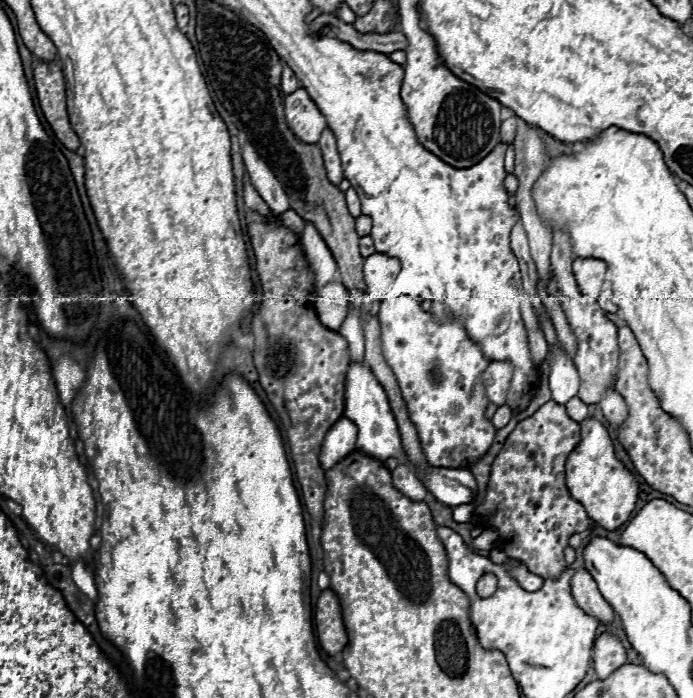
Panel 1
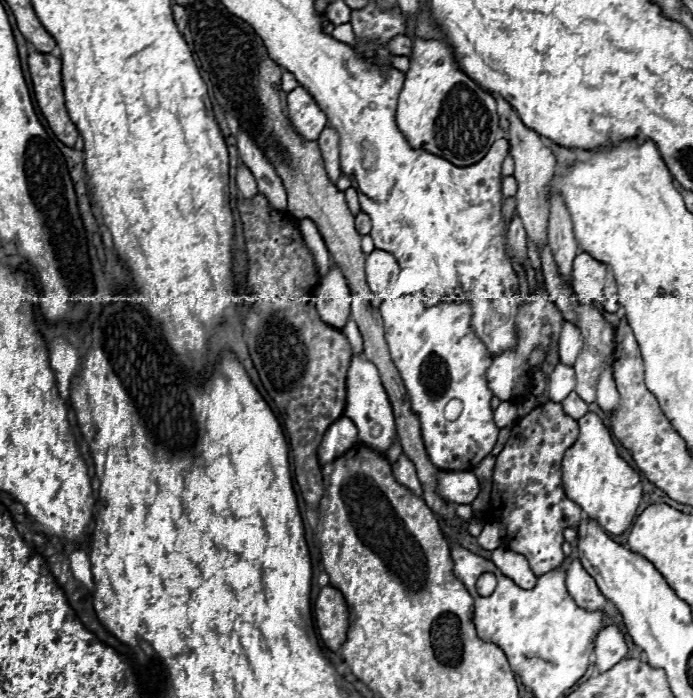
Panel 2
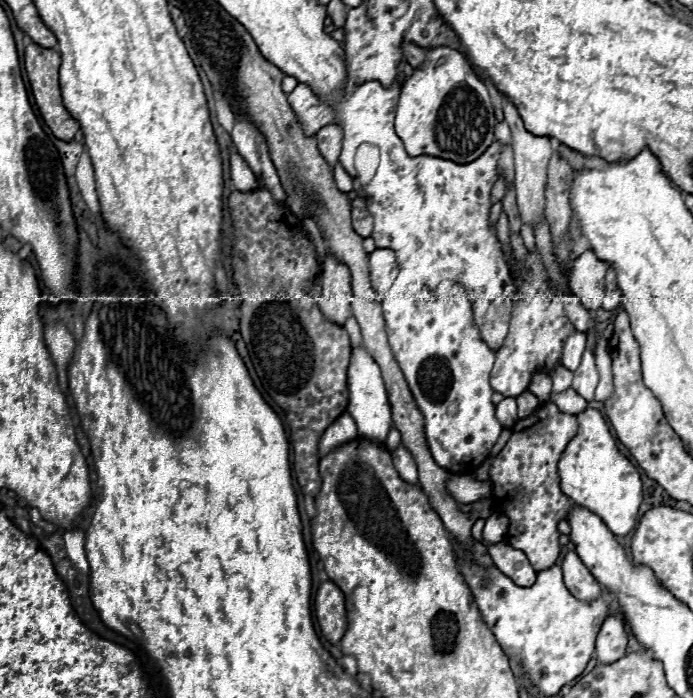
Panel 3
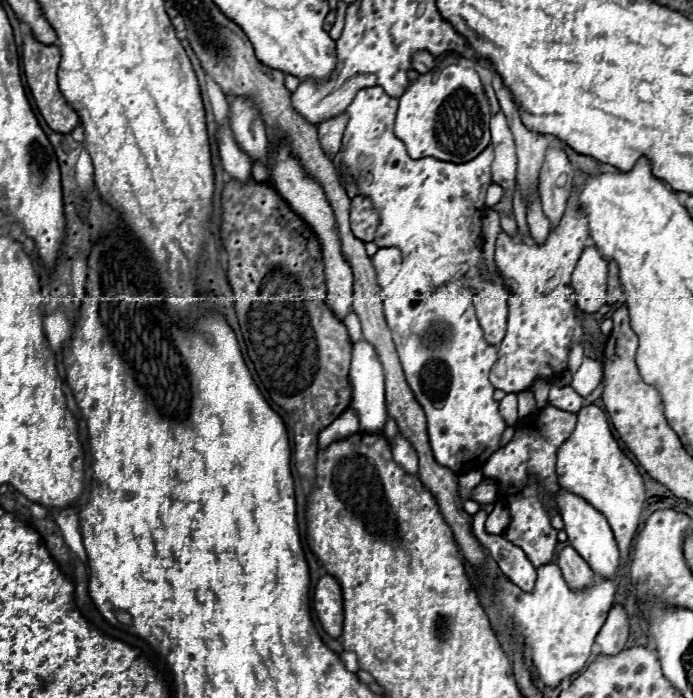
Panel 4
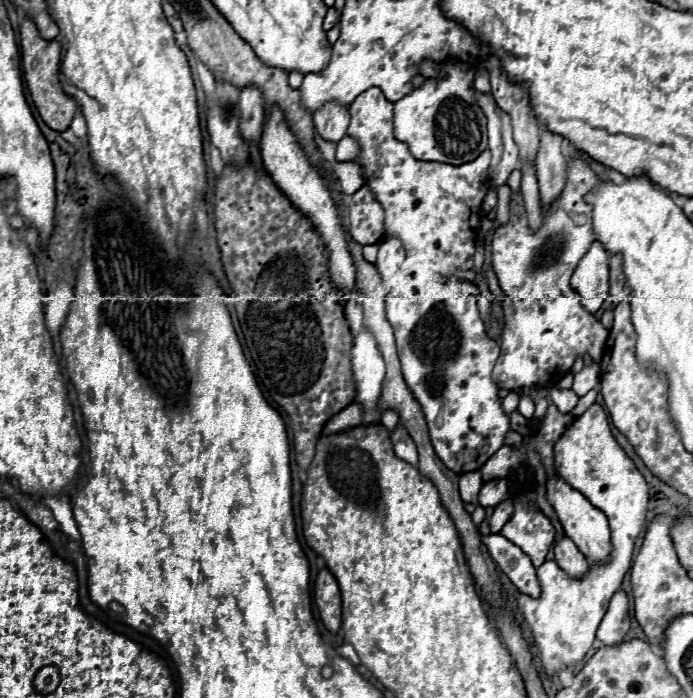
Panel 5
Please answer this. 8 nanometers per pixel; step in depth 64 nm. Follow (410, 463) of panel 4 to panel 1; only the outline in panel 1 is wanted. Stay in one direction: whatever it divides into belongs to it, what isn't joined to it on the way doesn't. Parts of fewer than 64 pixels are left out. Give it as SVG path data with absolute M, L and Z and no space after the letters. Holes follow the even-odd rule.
M398 464L398 468L392 470L392 482L406 498L410 498L414 502L422 502L428 494L426 488L422 486L422 482L416 478L416 474L406 464Z

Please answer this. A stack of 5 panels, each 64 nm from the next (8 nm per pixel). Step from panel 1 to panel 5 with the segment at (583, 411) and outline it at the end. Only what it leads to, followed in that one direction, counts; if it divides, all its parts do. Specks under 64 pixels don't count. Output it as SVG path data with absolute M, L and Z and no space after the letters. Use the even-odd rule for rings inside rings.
M550 388L550 398L552 404L558 406L560 412L572 412L574 406L578 404L578 396L572 390L560 390L560 388Z

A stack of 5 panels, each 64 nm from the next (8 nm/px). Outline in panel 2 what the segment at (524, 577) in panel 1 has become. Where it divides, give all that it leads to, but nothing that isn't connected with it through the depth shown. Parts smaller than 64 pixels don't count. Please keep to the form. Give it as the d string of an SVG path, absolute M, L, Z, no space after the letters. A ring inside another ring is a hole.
M496 548L492 550L492 558L490 558L508 578L512 578L520 588L534 588L538 584L538 576L530 570L528 560L520 554L514 554L510 550L504 548Z

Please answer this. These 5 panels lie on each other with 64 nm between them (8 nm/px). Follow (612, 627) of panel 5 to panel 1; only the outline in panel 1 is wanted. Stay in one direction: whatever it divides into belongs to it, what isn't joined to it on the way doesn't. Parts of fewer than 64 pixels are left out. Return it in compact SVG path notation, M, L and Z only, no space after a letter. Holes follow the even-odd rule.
M610 632L598 636L594 642L596 676L600 680L604 680L604 678L608 678L608 674L612 674L614 670L618 670L624 664L626 664L626 650L620 644L620 640Z

